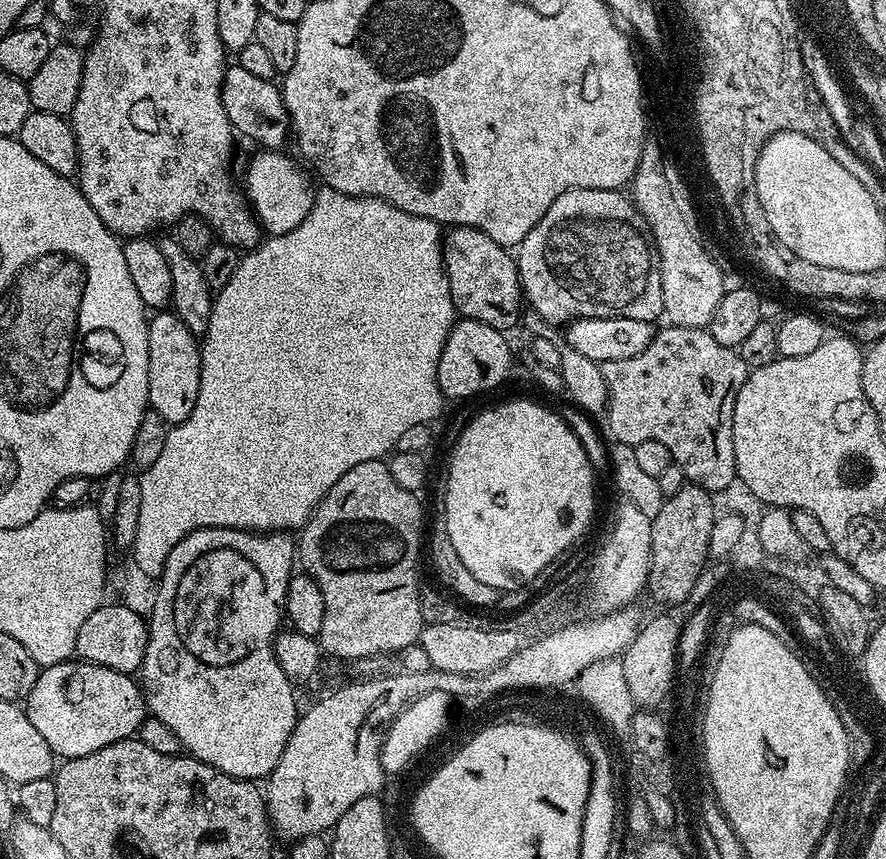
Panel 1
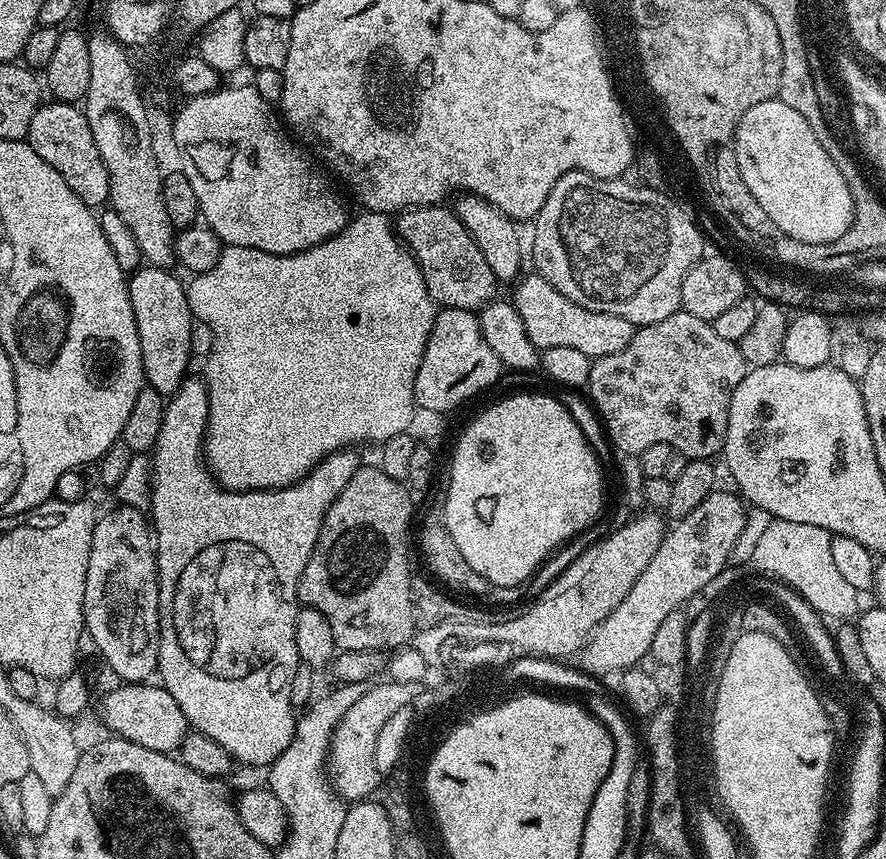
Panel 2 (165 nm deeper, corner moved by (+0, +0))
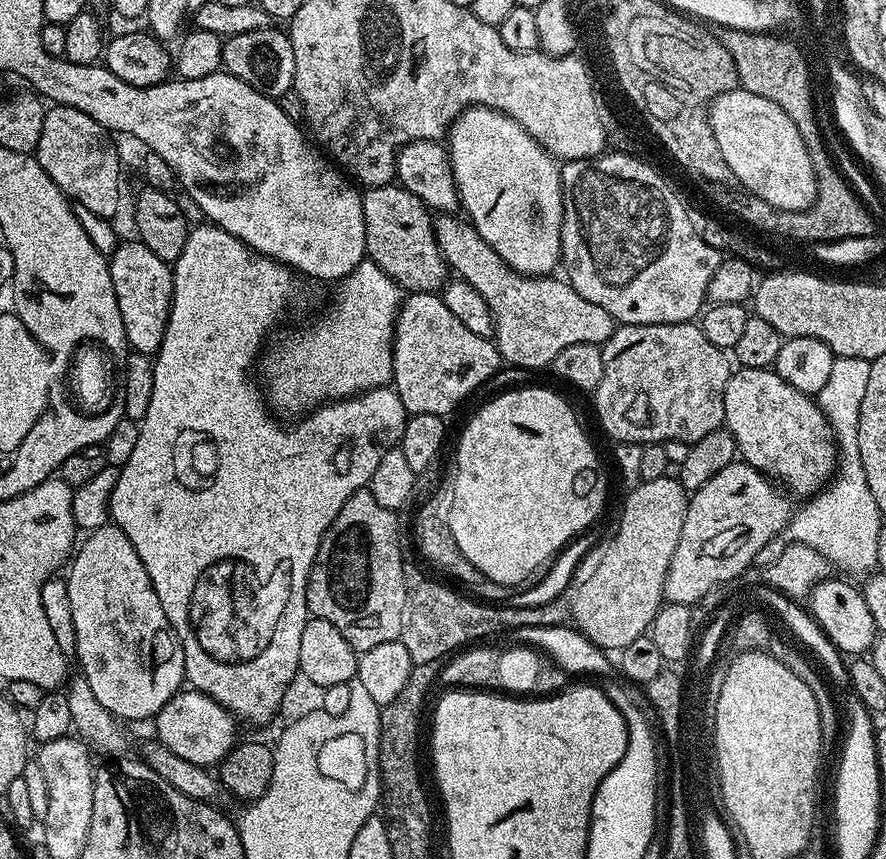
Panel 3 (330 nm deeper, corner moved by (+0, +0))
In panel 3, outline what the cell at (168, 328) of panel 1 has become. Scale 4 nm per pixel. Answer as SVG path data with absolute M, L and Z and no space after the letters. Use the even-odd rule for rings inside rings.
M131 239L120 243L108 261L110 282L114 282L114 298L118 298L118 311L122 314L129 349L155 357L166 334L172 305L172 268L139 239Z

